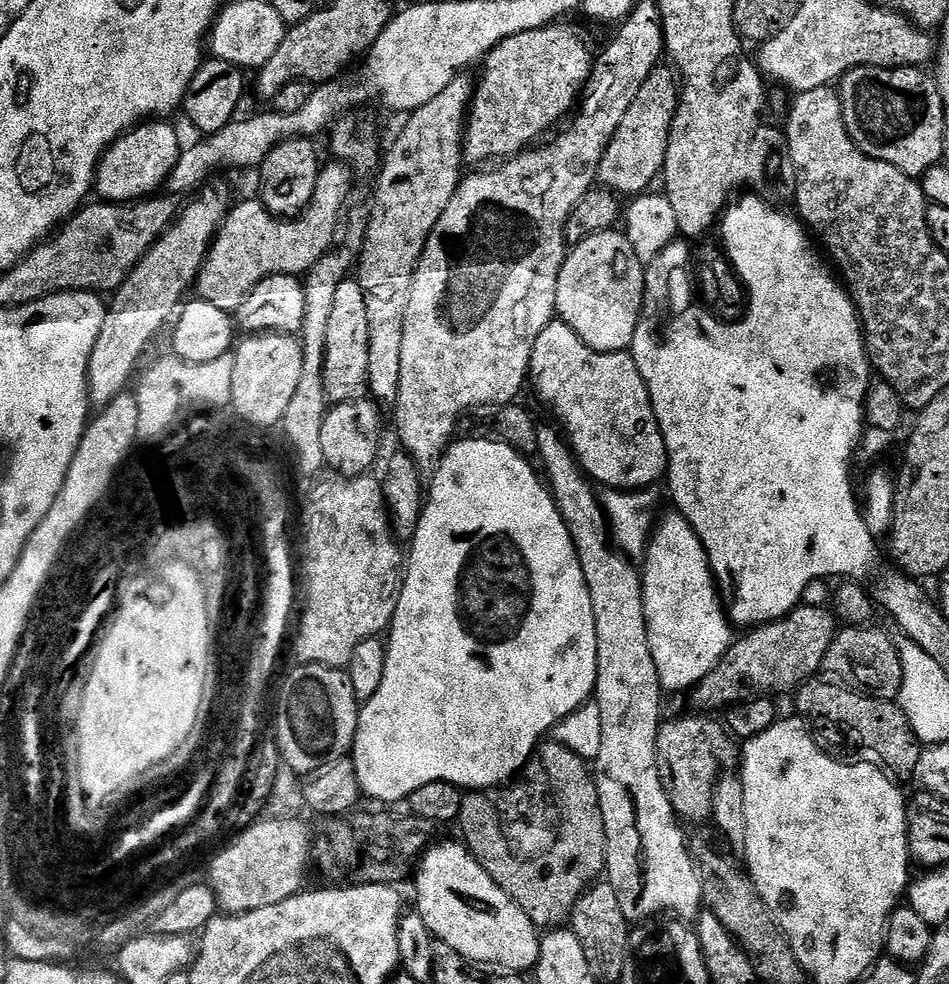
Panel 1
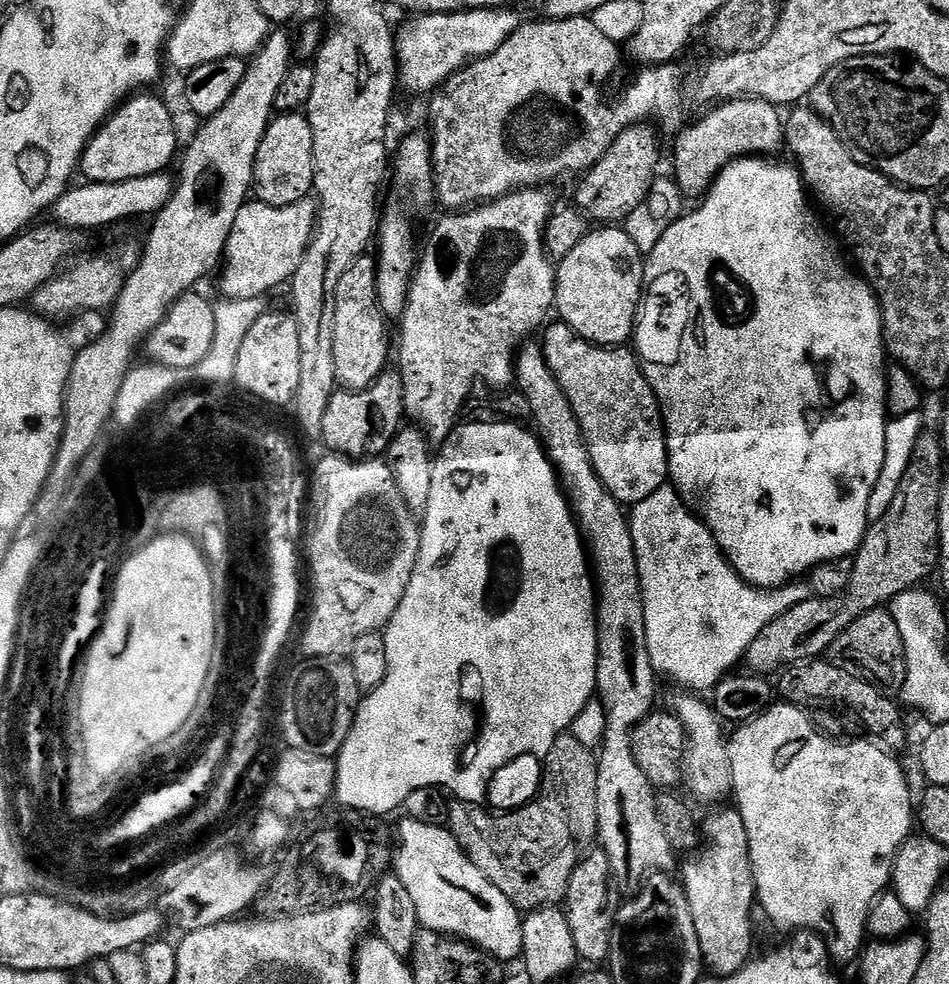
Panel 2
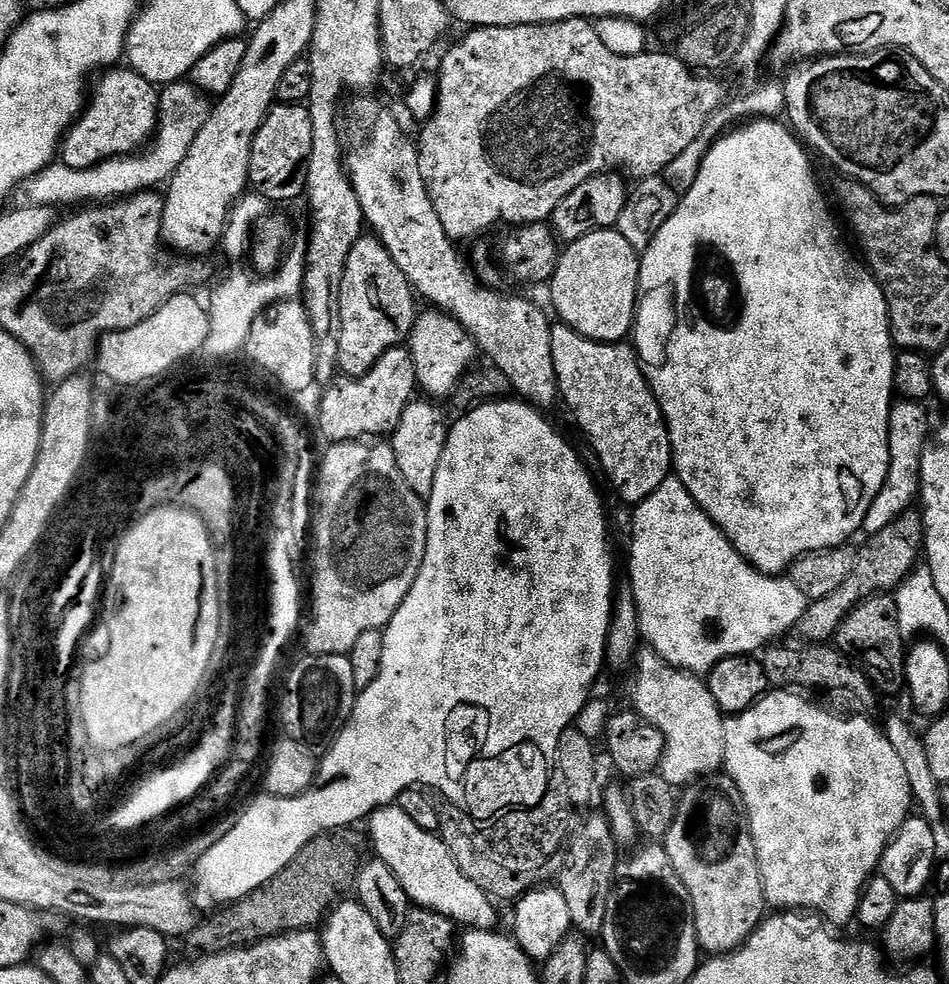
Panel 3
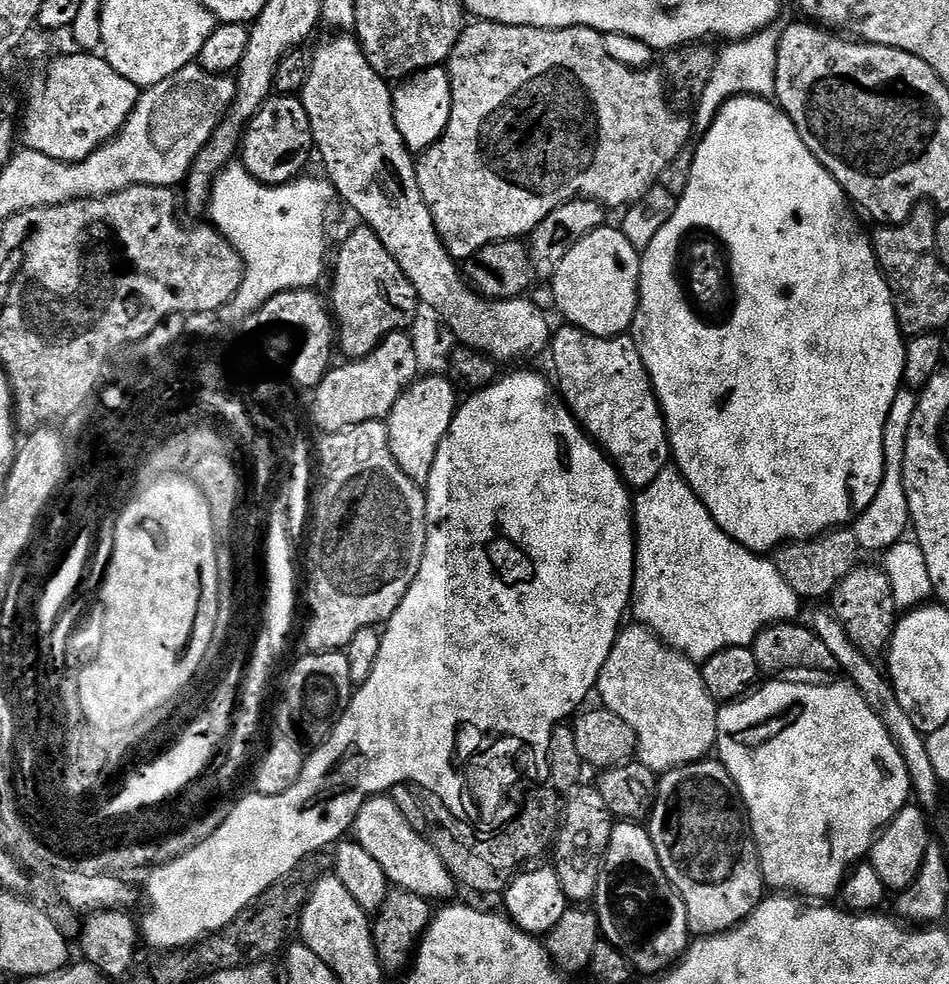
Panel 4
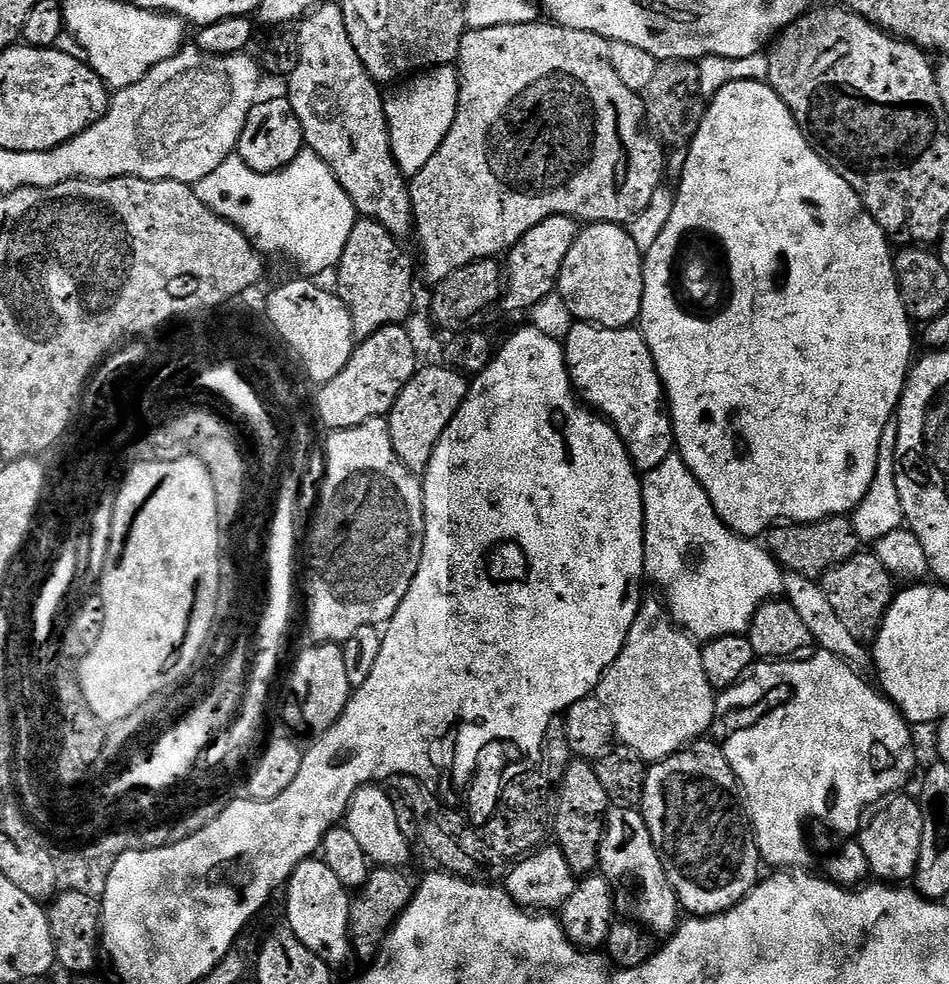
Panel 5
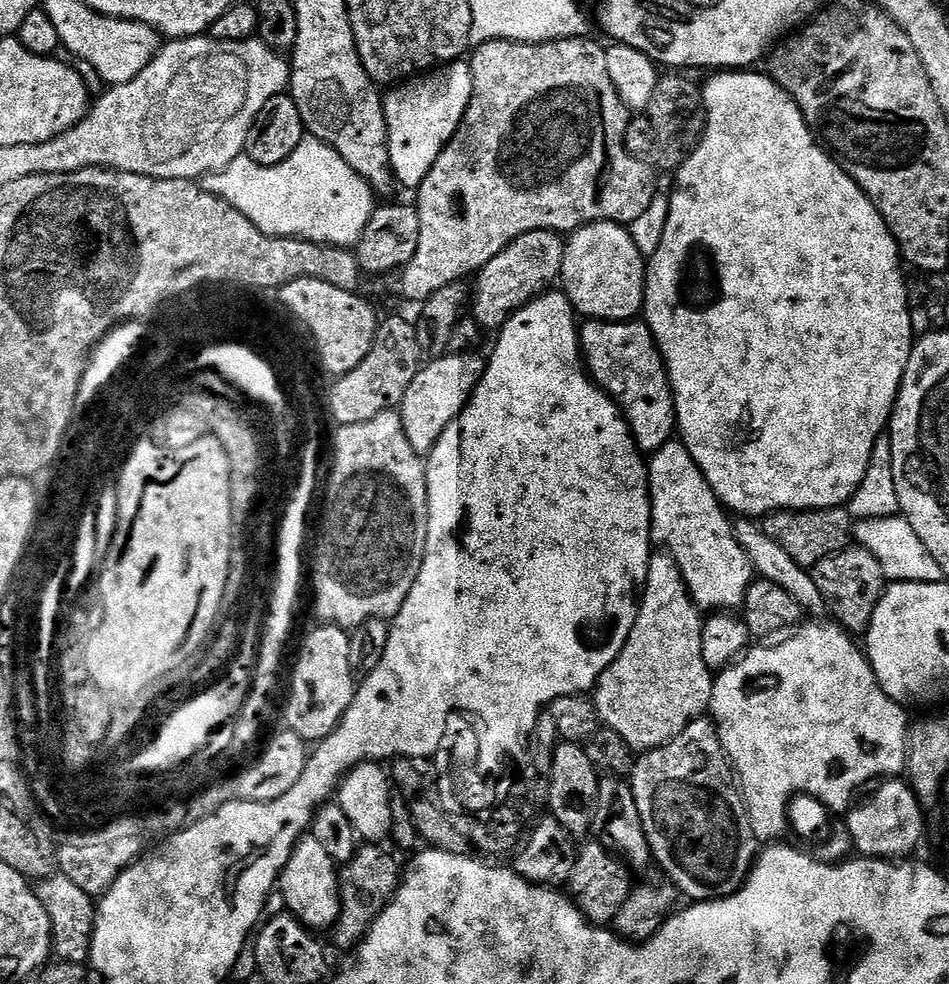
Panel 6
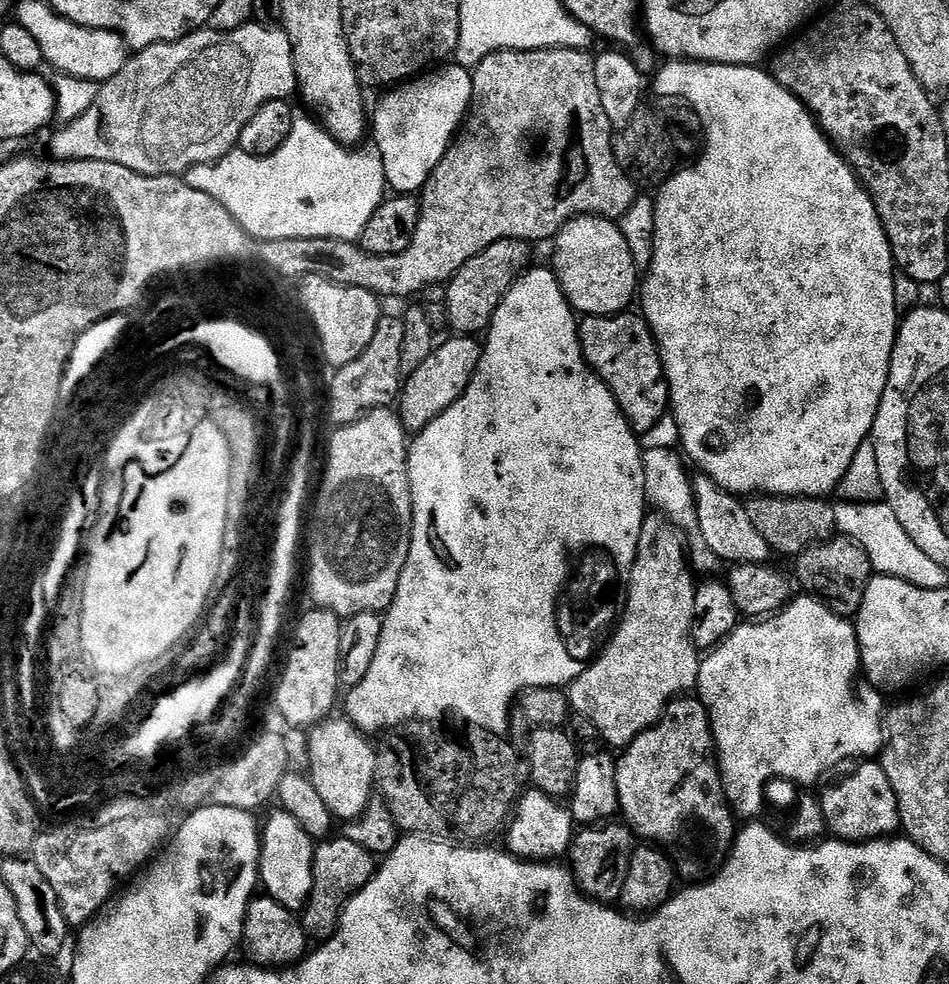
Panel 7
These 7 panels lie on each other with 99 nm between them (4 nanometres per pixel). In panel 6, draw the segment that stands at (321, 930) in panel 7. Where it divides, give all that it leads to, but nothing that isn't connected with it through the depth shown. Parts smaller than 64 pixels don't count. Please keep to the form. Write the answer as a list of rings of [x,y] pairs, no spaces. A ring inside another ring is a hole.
[[[364,842],[338,872],[338,889],[340,913],[336,918],[334,933],[336,944],[340,948],[355,949],[368,932],[369,925],[375,920],[380,909],[391,899],[392,893],[399,887],[402,879],[402,868],[388,852],[380,849],[376,842]]]

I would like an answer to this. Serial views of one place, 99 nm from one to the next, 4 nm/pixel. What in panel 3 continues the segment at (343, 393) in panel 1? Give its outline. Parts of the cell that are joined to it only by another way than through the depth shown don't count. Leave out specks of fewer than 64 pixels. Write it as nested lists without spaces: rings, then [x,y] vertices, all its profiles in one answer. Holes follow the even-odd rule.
[[[374,234],[361,236],[346,258],[342,274],[342,335],[338,337],[338,368],[345,376],[365,376],[386,350],[401,347],[412,335],[418,297],[398,270],[384,243]]]

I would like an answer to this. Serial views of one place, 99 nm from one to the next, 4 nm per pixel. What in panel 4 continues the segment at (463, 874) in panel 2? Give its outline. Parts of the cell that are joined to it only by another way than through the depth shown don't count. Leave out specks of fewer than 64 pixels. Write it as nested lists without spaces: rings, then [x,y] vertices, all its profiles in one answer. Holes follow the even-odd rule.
[[[381,794],[379,796],[373,796],[371,800],[367,800],[367,802],[365,802],[365,804],[362,806],[362,810],[356,816],[356,822],[354,825],[354,839],[356,839],[360,845],[362,845],[362,847],[364,847],[364,849],[366,849],[367,852],[373,856],[373,858],[378,858],[378,866],[382,866],[382,870],[386,870],[389,881],[391,881],[395,887],[405,888],[408,892],[413,892],[419,896],[426,896],[428,897],[429,901],[432,902],[437,902],[436,900],[444,899],[444,901],[447,901],[449,898],[452,898],[447,898],[447,896],[452,896],[455,894],[456,890],[458,891],[457,880],[452,876],[446,865],[443,864],[442,858],[439,857],[439,854],[436,852],[435,847],[432,845],[428,836],[414,831],[414,829],[410,826],[410,822],[406,822],[406,818],[402,818],[402,810],[398,810],[398,806],[394,806],[391,795]]]

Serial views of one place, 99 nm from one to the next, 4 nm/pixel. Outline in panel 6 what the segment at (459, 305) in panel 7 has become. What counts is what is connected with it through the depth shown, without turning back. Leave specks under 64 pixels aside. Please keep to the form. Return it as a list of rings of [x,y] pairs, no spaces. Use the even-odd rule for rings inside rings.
[[[534,230],[514,238],[514,242],[510,242],[510,246],[506,246],[500,254],[494,254],[494,258],[490,258],[490,262],[486,262],[486,266],[475,273],[471,281],[471,319],[481,329],[498,330],[523,304],[528,304],[533,297],[549,291],[559,281],[565,243],[565,237],[561,233]]]

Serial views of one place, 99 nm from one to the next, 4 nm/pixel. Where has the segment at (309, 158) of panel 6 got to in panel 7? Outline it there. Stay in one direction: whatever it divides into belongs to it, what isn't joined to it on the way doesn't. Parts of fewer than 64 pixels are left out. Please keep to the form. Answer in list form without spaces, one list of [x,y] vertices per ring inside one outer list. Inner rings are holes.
[[[300,118],[293,119],[290,138],[286,138],[286,142],[282,142],[282,146],[278,150],[274,150],[274,154],[270,154],[269,156],[251,156],[242,151],[233,150],[227,152],[221,160],[216,161],[214,164],[199,164],[198,166],[189,168],[187,172],[183,173],[182,179],[190,186],[194,186],[194,190],[202,190],[202,194],[215,196],[216,201],[222,206],[226,206],[226,210],[230,210],[232,217],[256,240],[334,238],[335,240],[359,241],[366,222],[370,222],[370,218],[374,218],[374,210],[378,210],[378,206],[386,198],[386,181],[384,178],[384,163],[382,162],[382,158],[379,152],[375,150],[356,152],[360,150],[353,150],[351,147],[340,144],[325,128],[321,128],[315,119],[307,119],[308,120],[300,120]]]

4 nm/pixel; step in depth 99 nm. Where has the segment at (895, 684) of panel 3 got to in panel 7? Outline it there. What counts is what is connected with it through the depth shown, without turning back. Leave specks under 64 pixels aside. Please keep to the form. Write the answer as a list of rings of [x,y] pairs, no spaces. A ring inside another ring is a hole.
[[[833,538],[810,546],[802,555],[795,557],[796,576],[794,580],[800,584],[805,593],[815,596],[834,614],[845,618],[855,617],[862,606],[862,598],[866,594],[866,586],[873,578],[872,563],[862,550],[852,540],[847,538]]]

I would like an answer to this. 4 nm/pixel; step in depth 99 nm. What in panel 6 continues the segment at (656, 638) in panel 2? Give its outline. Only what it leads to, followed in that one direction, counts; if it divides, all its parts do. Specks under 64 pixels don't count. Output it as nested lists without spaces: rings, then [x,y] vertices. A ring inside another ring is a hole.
[[[673,438],[651,453],[646,475],[648,498],[652,502],[652,539],[664,547],[661,549],[676,564],[693,604],[709,604],[712,610],[739,609],[744,603],[745,590],[754,579],[752,563],[736,540],[725,509],[679,439]],[[692,536],[704,536],[701,560],[692,560],[692,548],[688,545]]]

